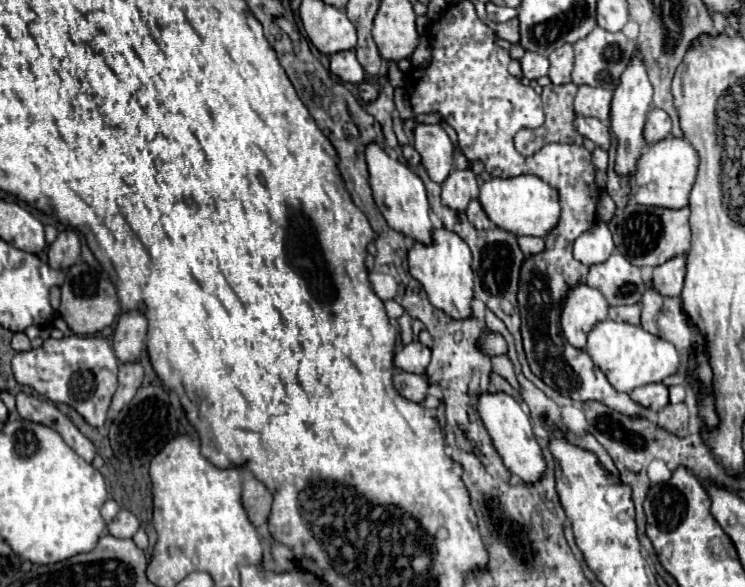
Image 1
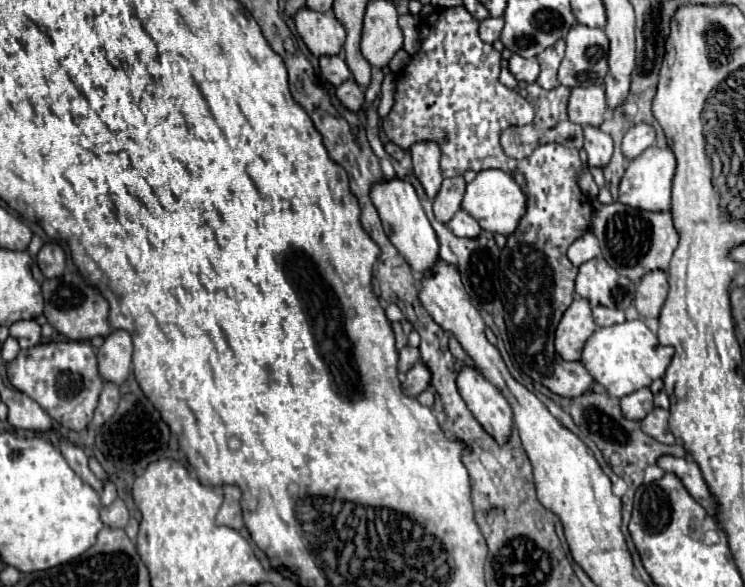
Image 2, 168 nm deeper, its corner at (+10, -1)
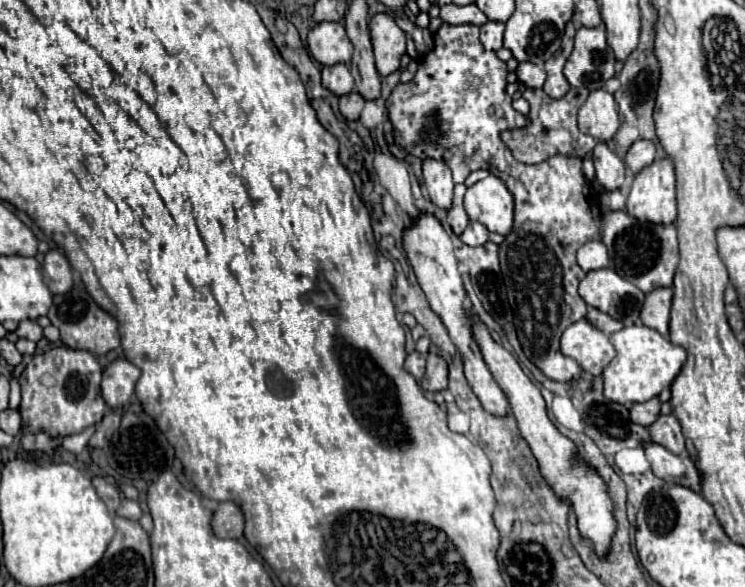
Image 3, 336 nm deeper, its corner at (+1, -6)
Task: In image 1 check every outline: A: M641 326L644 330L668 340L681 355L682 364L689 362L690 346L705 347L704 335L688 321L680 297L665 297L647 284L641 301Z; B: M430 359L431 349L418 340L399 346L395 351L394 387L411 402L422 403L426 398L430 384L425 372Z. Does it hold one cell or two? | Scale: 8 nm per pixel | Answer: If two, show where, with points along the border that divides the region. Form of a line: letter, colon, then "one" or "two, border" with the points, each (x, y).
A: one
B: two, border (396, 370), (410, 372), (424, 375)

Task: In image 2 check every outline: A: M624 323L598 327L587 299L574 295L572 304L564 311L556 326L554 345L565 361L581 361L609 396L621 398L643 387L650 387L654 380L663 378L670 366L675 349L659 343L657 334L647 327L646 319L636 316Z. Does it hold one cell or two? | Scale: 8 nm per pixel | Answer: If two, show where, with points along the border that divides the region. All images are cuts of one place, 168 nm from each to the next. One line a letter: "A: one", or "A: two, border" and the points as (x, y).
A: two, border (597, 326), (585, 339), (581, 348), (580, 359)

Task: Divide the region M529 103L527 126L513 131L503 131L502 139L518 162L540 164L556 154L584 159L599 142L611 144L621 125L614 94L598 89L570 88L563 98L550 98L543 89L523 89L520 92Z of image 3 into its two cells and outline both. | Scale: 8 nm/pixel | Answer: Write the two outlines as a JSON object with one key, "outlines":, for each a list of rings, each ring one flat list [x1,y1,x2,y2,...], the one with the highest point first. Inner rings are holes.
{"outlines":[[[571,87,563,98,554,99,547,96,543,89,521,90,520,95,527,100,531,109,526,116,528,124,524,128,503,131,505,146,511,150,518,162,525,164,540,164,556,154,584,159,587,154,592,153,597,144,593,137,583,134,578,127,578,113,589,94,590,90,587,88]],[[598,89,590,91,578,113,580,132,593,137,597,143,611,144,615,132,621,125,618,105,614,94]]]}

